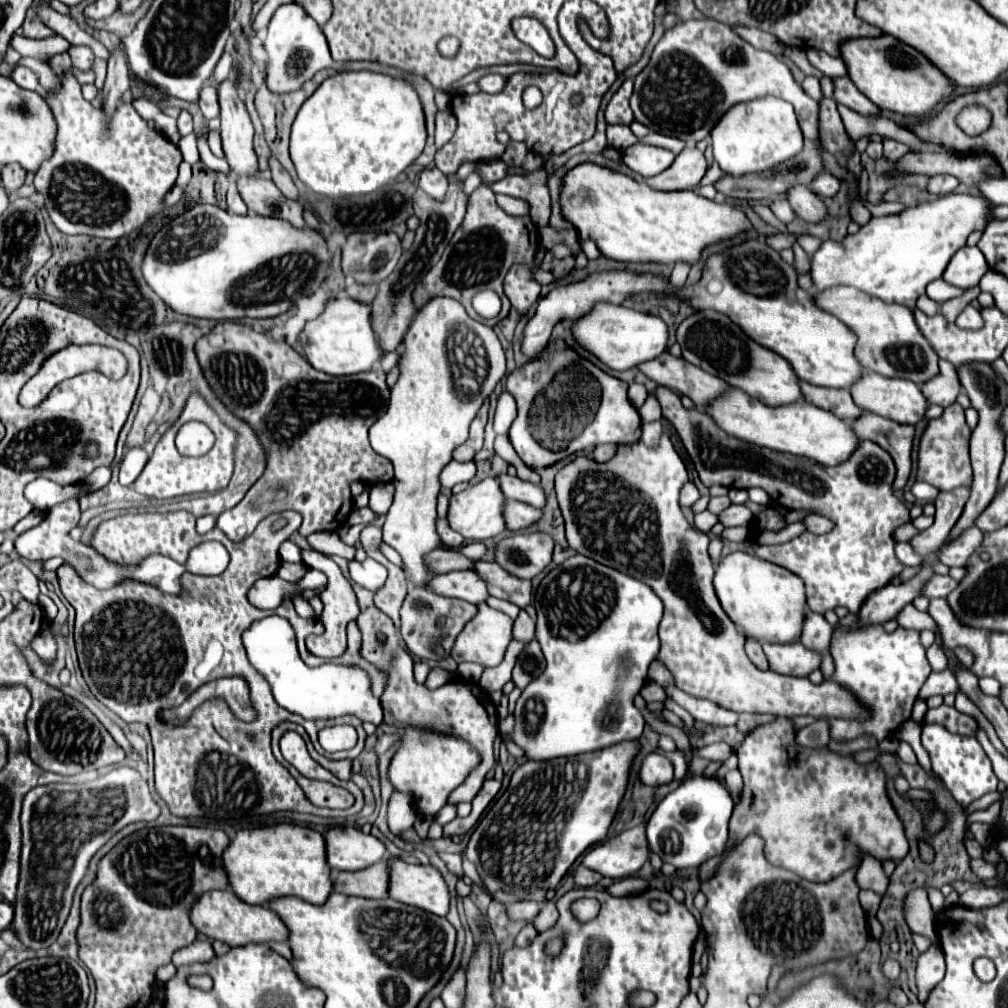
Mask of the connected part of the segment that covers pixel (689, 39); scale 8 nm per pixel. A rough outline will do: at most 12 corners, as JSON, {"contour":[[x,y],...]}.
{"contour":[[716,19],[678,21],[634,81],[650,131],[698,143],[732,105],[818,101],[786,63]]}

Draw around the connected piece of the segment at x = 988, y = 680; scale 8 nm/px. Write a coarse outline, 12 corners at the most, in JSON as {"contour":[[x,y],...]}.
{"contour":[[992,677],[980,679],[980,689],[986,695],[998,695],[1000,685]]}

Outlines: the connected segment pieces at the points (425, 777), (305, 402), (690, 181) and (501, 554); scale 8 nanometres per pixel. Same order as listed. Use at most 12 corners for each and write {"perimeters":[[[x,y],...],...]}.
{"perimeters":[[[408,729],[388,777],[436,815],[478,753],[456,737]],[[222,321],[194,345],[266,471],[218,517],[230,541],[282,509],[336,531],[350,483],[392,481],[368,443],[384,371],[330,377]],[[686,145],[646,183],[660,191],[692,189],[706,173],[700,149]],[[516,533],[494,547],[494,561],[518,579],[552,561],[546,533]]]}

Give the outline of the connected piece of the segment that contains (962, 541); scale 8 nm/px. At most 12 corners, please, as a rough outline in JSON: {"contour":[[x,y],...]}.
{"contour":[[962,531],[958,539],[946,541],[940,563],[964,567],[978,549],[982,531]]}

